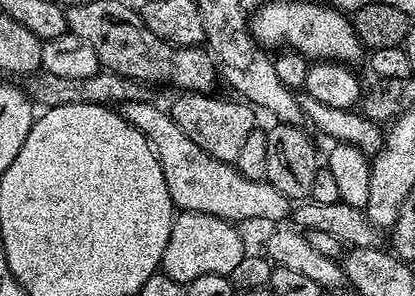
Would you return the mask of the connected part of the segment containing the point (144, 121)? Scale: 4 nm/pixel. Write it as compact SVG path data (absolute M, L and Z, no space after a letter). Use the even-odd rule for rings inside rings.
M150 99L145 101L125 101L120 107L120 112L123 119L128 123L132 123L132 127L139 129L153 147L160 167L164 171L168 195L172 199L175 210L187 213L207 213L235 223L255 218L270 219L282 223L285 222L283 221L285 217L287 220L291 216L292 202L289 197L280 195L280 191L276 191L276 187L272 187L269 181L248 179L244 175L240 175L231 162L216 159L212 155L208 155L208 151L196 147L196 143L192 143L192 139L188 139L188 135L184 135L184 131L180 131L180 127L176 127L176 123L170 118L169 112L163 106L161 109L160 106L153 105L152 101Z

